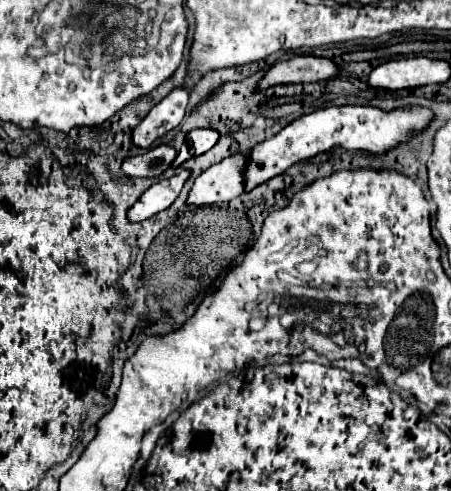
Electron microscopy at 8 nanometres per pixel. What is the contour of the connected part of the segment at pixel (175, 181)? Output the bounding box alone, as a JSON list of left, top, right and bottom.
[126,171,190,223]

